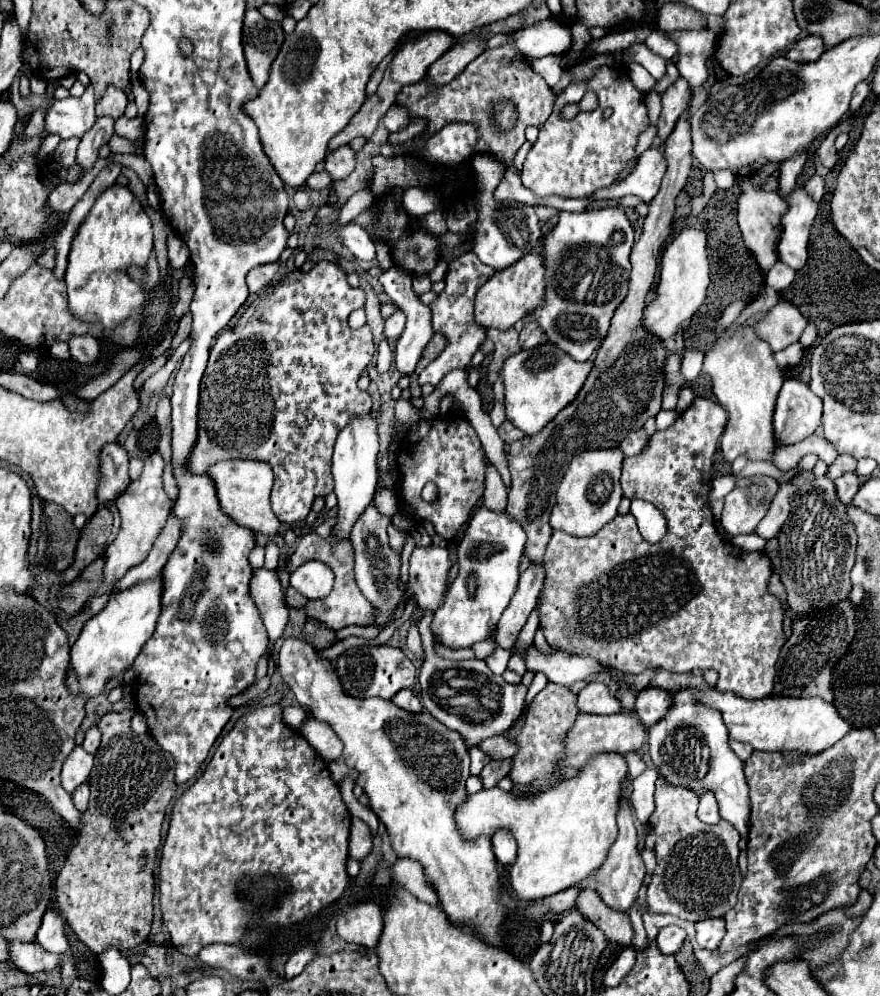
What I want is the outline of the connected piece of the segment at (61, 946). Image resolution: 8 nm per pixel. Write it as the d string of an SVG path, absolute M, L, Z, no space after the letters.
M49 909L43 917L43 923L37 931L37 943L49 951L49 953L65 953L69 947L67 935L65 935L65 919L61 913Z

